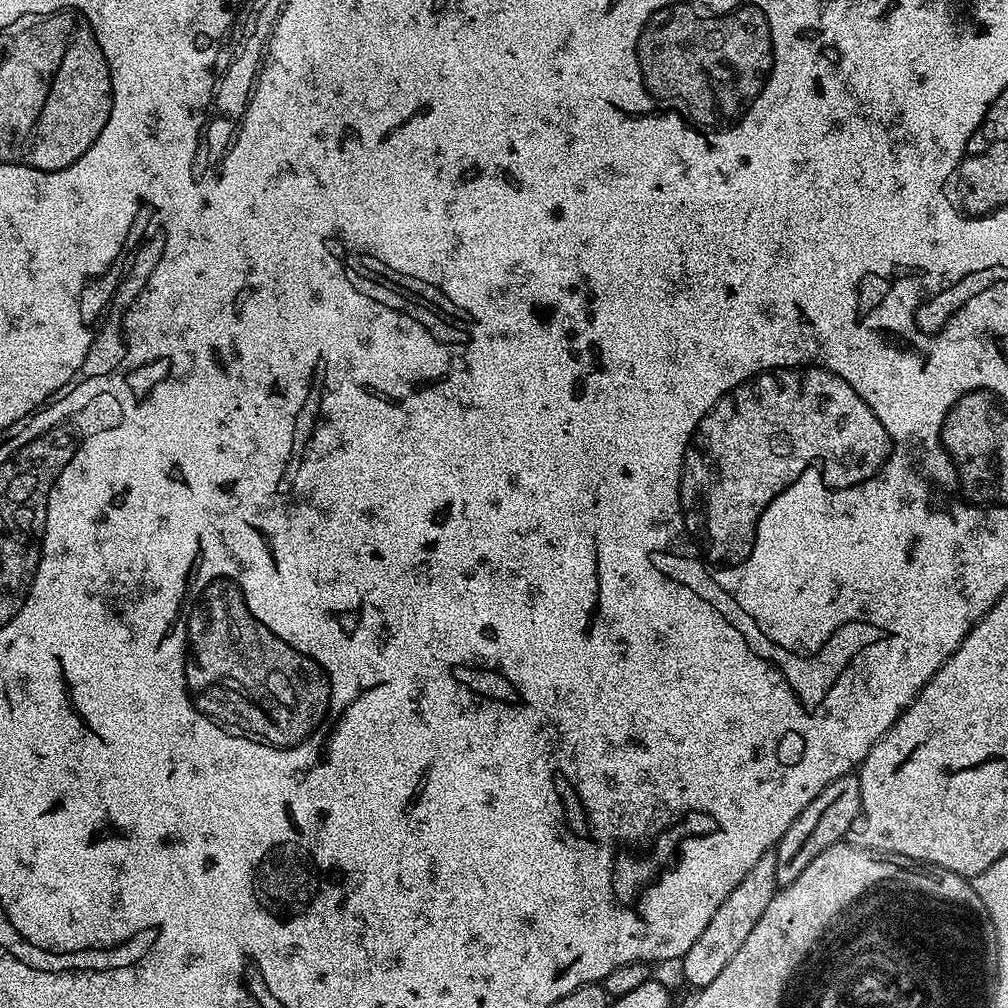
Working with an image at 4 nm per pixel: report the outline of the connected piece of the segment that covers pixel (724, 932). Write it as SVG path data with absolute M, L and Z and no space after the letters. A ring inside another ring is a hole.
M771 851L762 854L762 858L754 862L754 870L750 870L750 874L746 874L746 878L742 878L742 882L738 882L734 890L730 890L722 906L714 910L714 918L710 918L706 930L698 934L698 942L694 942L694 946L690 946L690 950L682 958L686 983L693 984L693 989L699 990L710 986L710 982L714 982L714 978L722 974L726 962L730 962L738 952L738 948L749 937L751 930L765 913L766 906L769 906L770 900L774 898L777 889L776 853Z

